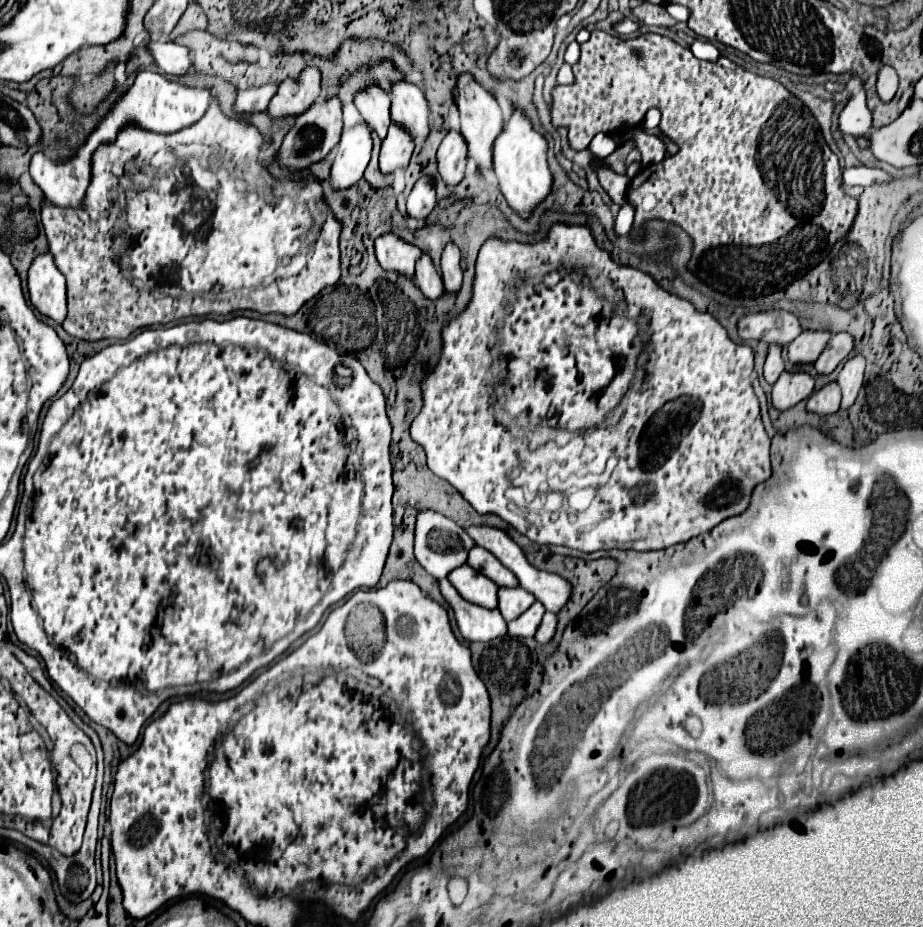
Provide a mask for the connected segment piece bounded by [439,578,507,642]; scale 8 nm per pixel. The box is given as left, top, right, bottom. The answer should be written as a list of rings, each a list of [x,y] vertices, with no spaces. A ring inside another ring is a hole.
[[[447,578],[439,580],[439,586],[441,586],[441,594],[455,612],[457,626],[465,640],[489,642],[507,634],[507,622],[503,620],[499,610],[487,610],[483,606],[463,600]]]

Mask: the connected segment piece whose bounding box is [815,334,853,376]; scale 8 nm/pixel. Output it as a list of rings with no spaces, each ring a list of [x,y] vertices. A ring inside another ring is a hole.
[[[835,334],[827,348],[823,350],[823,356],[819,356],[817,364],[815,364],[815,370],[817,374],[823,374],[823,376],[829,376],[843,360],[845,356],[853,350],[853,340],[849,334]]]

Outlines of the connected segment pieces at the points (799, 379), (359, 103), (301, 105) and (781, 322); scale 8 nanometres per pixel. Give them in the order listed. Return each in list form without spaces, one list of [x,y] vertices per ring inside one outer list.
[[[783,372],[781,378],[773,386],[771,402],[775,408],[779,408],[783,412],[787,408],[793,408],[795,404],[805,400],[807,396],[811,396],[813,388],[815,388],[815,380],[809,374],[805,374],[805,372],[793,372],[793,374]]]
[[[377,86],[367,88],[355,96],[355,106],[361,112],[363,120],[367,120],[367,124],[371,124],[373,132],[383,142],[383,136],[387,134],[387,128],[391,124],[391,120],[389,120],[391,102],[389,102],[387,94]]]
[[[305,68],[297,82],[287,80],[279,86],[279,92],[271,98],[271,104],[267,106],[267,114],[273,120],[299,116],[319,98],[319,92],[321,86],[317,68]]]
[[[769,310],[769,312],[757,312],[757,314],[747,314],[739,318],[739,336],[743,340],[755,340],[755,342],[765,342],[765,344],[779,344],[779,348],[787,348],[803,326],[799,320],[781,310]]]

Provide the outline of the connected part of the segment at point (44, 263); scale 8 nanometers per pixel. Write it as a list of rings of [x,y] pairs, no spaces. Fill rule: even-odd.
[[[43,254],[33,260],[29,270],[29,298],[43,316],[57,324],[63,324],[67,318],[65,278],[57,270],[51,254]]]

